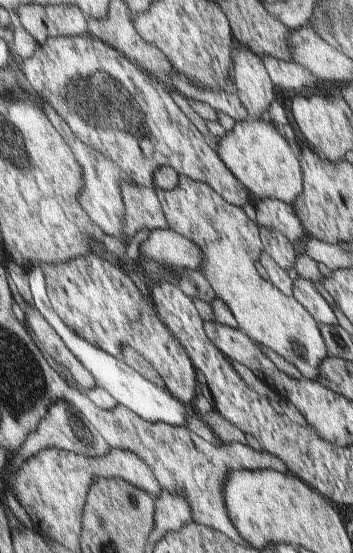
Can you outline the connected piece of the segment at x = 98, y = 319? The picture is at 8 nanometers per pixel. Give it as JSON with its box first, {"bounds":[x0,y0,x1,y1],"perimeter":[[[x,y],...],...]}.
{"bounds":[43,253,195,404],"perimeter":[[[90,253],[74,257],[67,263],[57,263],[55,267],[49,267],[49,269],[45,265],[43,271],[45,271],[47,297],[55,313],[63,323],[67,324],[67,327],[75,331],[79,337],[87,339],[87,343],[93,343],[95,347],[102,348],[103,351],[119,358],[123,355],[123,347],[132,347],[143,356],[143,359],[151,363],[159,375],[162,375],[165,388],[170,391],[171,395],[187,404],[193,400],[195,369],[193,369],[192,361],[189,361],[186,349],[165,329],[165,325],[159,321],[149,301],[141,295],[138,285],[121,267],[113,267],[106,259]]]}

